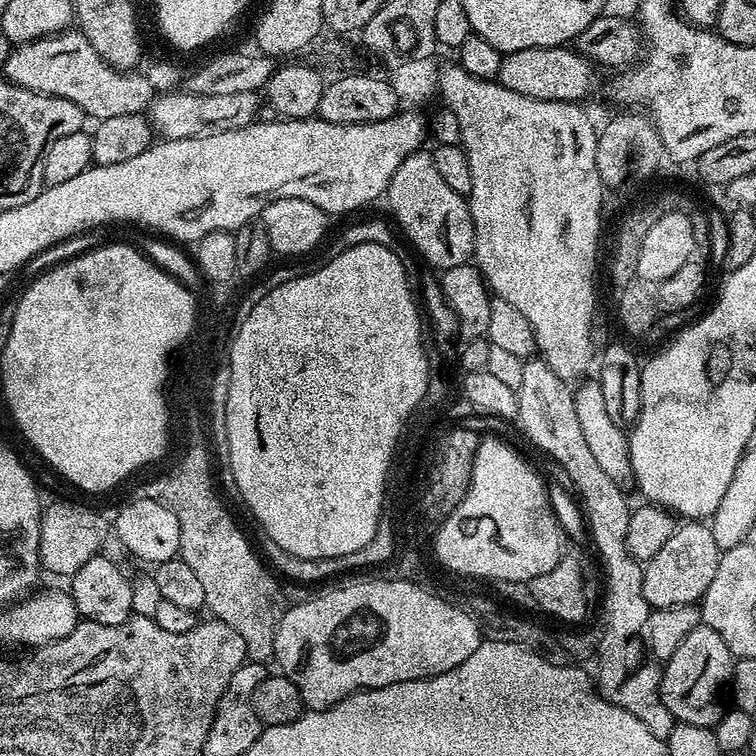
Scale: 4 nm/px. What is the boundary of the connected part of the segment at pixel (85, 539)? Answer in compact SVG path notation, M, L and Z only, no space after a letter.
M72 502L48 503L43 507L39 524L39 565L56 576L70 578L82 568L90 558L99 552L110 530L105 518L98 512L82 508Z

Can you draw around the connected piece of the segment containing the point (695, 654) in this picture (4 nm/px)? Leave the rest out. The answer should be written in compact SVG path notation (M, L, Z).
M701 622L694 630L690 630L690 634L686 634L682 646L678 646L678 650L674 650L672 657L663 665L660 673L660 697L666 710L670 710L672 717L681 724L715 729L716 723L726 711L726 689L732 679L733 663L734 657L726 642L722 642L722 638L714 634L714 630L710 630Z

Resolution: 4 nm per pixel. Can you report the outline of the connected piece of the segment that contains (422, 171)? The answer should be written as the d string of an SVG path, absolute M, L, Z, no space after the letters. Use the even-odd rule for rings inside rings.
M421 150L410 154L394 178L390 178L386 201L392 216L396 219L395 227L404 231L404 236L416 247L415 255L421 261L433 264L436 270L469 263L476 250L474 222L468 209L468 202L462 194L454 194L445 180L438 175L431 151Z

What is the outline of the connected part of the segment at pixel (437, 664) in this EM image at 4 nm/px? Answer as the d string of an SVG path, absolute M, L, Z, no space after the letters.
M391 578L392 580L356 580L353 584L344 584L341 588L332 588L329 592L324 592L321 596L312 596L309 600L304 600L301 604L285 607L282 618L278 622L278 630L274 638L274 660L280 663L279 671L294 686L298 686L298 694L302 694L302 702L305 709L317 712L326 710L338 702L342 702L355 692L365 692L368 688L381 688L382 686L394 686L394 682L410 682L411 680L421 680L430 678L438 674L446 674L446 670L454 670L461 662L466 662L474 650L482 643L482 633L480 625L476 623L476 617L471 611L459 608L456 604L451 604L448 600L443 600L440 596L435 596L432 592L427 592L423 583L412 583L408 580Z

